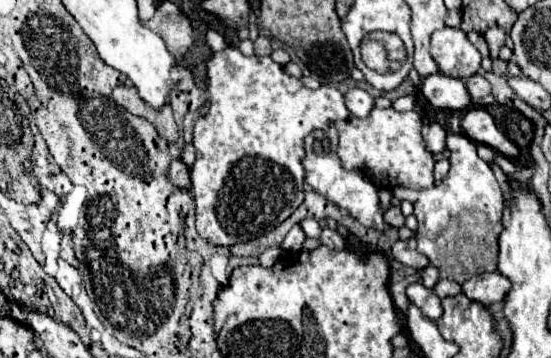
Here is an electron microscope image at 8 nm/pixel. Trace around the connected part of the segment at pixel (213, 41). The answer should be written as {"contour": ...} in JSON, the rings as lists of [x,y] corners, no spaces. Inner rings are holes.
{"contour":[[[211,29],[211,31],[207,31],[207,45],[211,51],[221,51],[221,49],[225,49],[225,37]]]}

